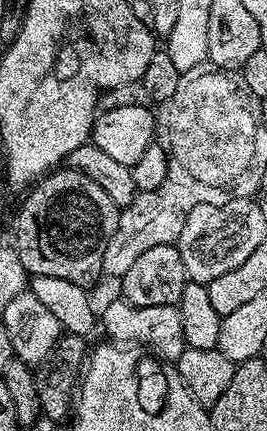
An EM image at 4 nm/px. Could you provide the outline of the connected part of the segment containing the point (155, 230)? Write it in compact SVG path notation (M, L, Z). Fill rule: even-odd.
M139 192L135 201L119 213L119 221L113 230L113 238L105 246L105 258L103 259L103 276L115 276L122 278L125 270L145 254L145 250L153 250L153 246L165 246L175 244L181 234L181 226L185 226L185 218L189 214L189 206L179 204L167 204L167 200L155 200L151 192ZM163 204L163 208L159 208Z

